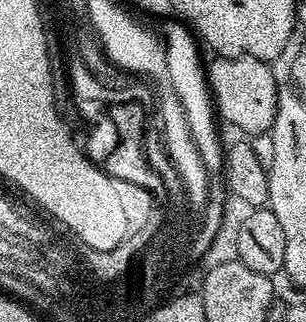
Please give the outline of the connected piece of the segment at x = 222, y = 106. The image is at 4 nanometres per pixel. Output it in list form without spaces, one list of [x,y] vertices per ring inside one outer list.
[[[239,55],[236,59],[215,57],[212,60],[206,73],[218,114],[226,122],[237,125],[248,136],[266,132],[275,120],[280,88],[271,72],[272,64],[252,55]]]

